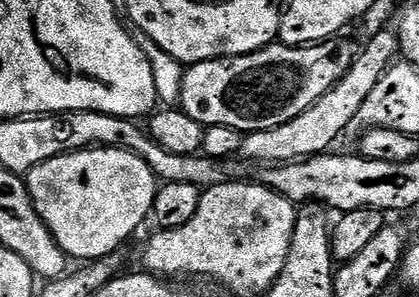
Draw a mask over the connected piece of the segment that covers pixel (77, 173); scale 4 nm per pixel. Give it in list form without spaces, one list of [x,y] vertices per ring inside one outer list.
[[[90,147],[87,151],[71,151],[69,155],[59,155],[28,172],[26,182],[28,184],[28,192],[32,198],[32,204],[36,206],[37,213],[39,213],[42,221],[50,229],[52,236],[55,237],[56,244],[64,250],[65,256],[71,257],[73,260],[75,260],[74,258],[80,259],[78,261],[102,259],[112,252],[119,252],[123,248],[123,243],[143,225],[144,218],[147,217],[148,219],[153,214],[156,192],[158,190],[158,180],[156,174],[150,169],[150,165],[146,165],[146,161],[142,161],[142,157],[134,157],[134,153],[130,153],[126,149],[118,149],[117,147]]]

